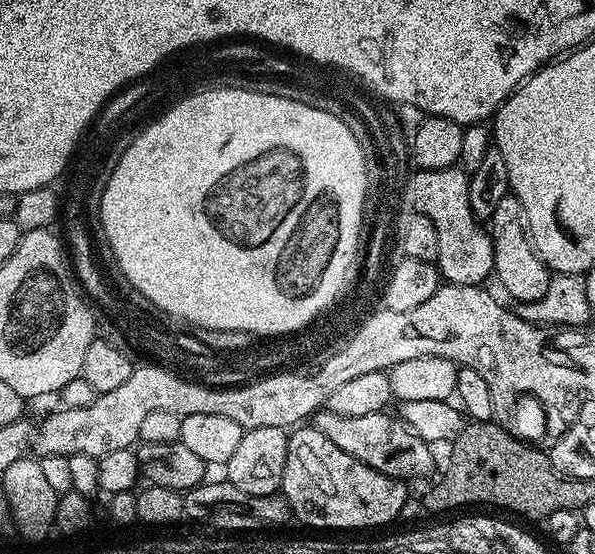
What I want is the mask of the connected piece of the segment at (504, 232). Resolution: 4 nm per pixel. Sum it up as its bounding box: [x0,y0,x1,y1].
[488,195,552,303]

